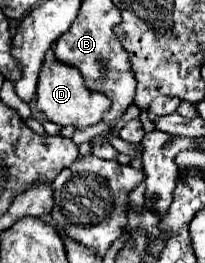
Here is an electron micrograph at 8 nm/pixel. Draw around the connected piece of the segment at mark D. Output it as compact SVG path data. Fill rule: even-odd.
M52 59L50 65L40 69L38 75L38 107L40 111L58 125L74 125L78 129L86 129L90 125L96 125L102 119L102 113L110 109L112 101L100 93L90 89L84 83L84 77L78 69L72 69L70 65L64 65L62 61Z

